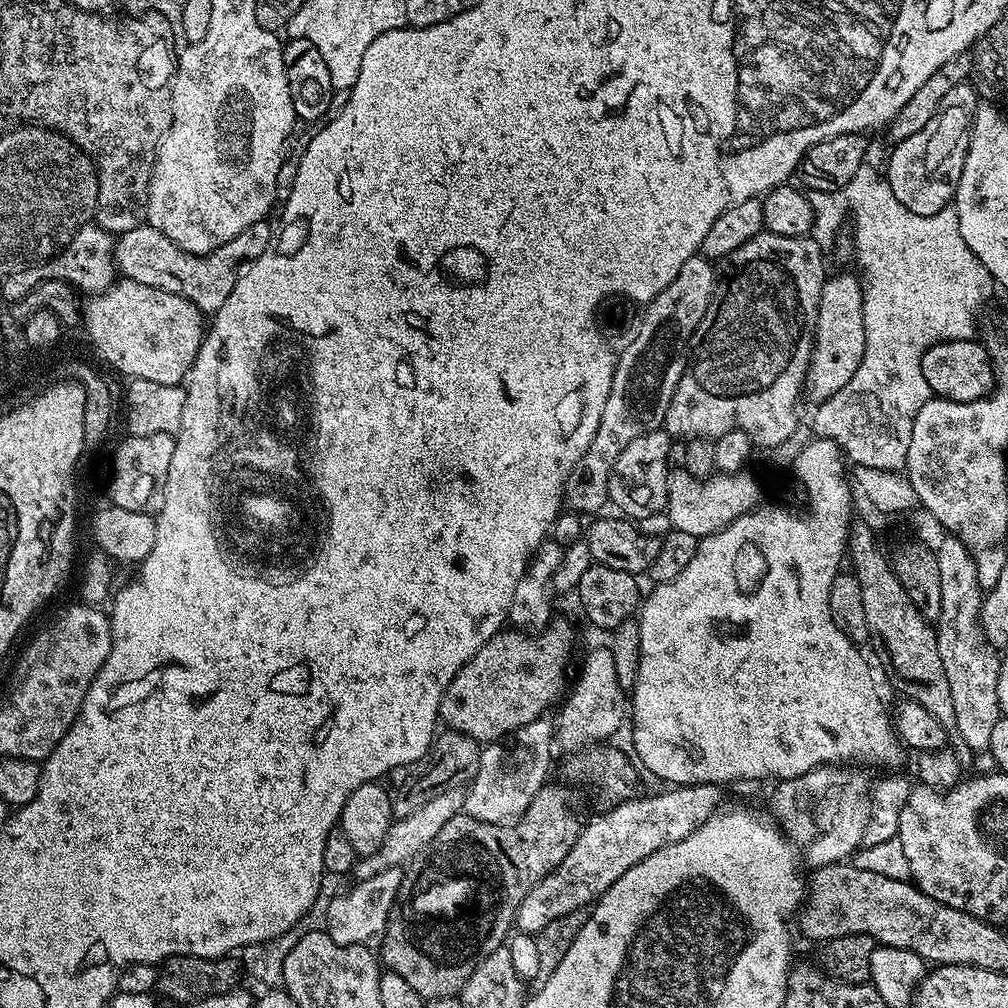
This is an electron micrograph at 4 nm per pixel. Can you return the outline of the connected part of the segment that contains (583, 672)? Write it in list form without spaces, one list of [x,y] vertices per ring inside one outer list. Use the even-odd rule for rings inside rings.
[[[606,646],[589,650],[588,657],[580,668],[580,677],[577,678],[576,685],[574,684],[575,680],[566,699],[559,705],[560,713],[555,713],[554,716],[555,743],[559,747],[561,744],[565,748],[563,751],[568,754],[608,742],[604,740],[610,739],[623,724],[626,724],[626,713],[630,708],[629,697],[622,690],[622,686],[618,686],[614,658]]]

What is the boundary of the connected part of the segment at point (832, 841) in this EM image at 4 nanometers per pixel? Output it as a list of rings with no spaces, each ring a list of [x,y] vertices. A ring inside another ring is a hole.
[[[823,764],[818,766],[814,770],[810,770],[806,774],[801,776],[795,776],[789,780],[779,781],[775,786],[776,789],[772,792],[772,812],[771,815],[775,817],[780,826],[780,831],[796,845],[797,849],[802,853],[802,860],[805,865],[809,864],[809,869],[815,870],[818,868],[825,868],[831,864],[838,864],[847,861],[849,857],[853,855],[861,847],[862,834],[866,830],[866,822],[872,816],[873,801],[868,800],[868,776],[864,772],[859,772],[859,767],[856,766],[845,766],[842,764]]]

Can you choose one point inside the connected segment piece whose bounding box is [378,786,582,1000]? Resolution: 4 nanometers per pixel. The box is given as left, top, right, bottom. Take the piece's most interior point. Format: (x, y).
(450, 913)

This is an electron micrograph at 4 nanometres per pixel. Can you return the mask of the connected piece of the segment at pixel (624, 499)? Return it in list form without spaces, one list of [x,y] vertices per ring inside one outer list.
[[[664,430],[647,432],[622,454],[618,454],[618,462],[614,462],[614,470],[610,474],[608,483],[608,498],[611,507],[621,508],[625,517],[638,521],[652,515],[655,512],[664,512],[668,502],[668,478],[670,467],[668,468],[668,455],[672,452],[673,437],[669,436]]]

